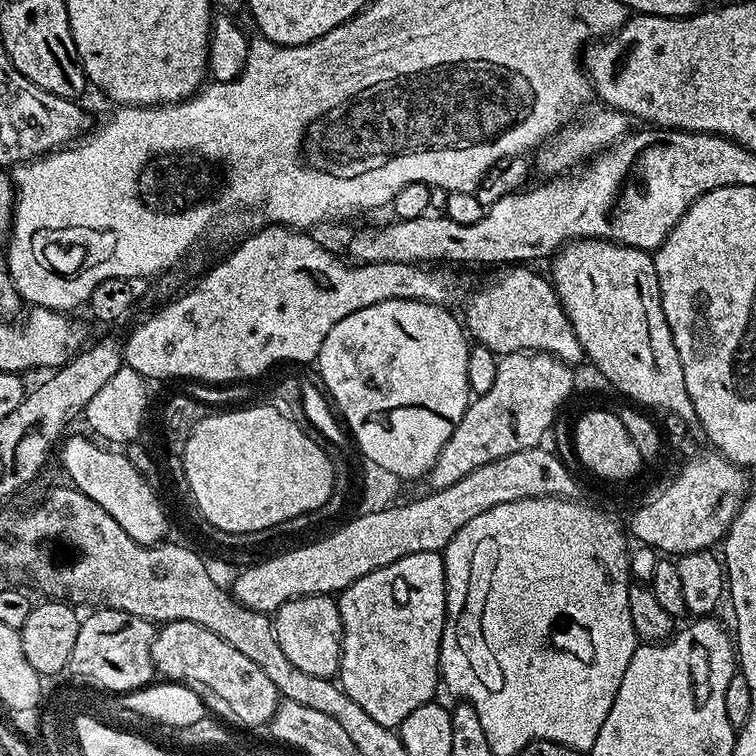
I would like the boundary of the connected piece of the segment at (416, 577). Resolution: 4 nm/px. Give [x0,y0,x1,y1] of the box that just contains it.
[338,552,446,730]

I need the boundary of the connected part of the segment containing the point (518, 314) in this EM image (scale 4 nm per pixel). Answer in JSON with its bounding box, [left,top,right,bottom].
[462,267,585,366]

